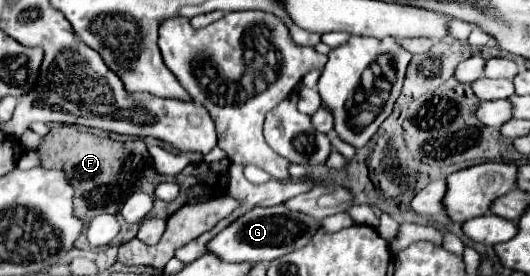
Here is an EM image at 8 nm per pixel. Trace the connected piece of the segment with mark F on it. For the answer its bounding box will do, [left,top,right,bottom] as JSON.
[37,125,159,221]

